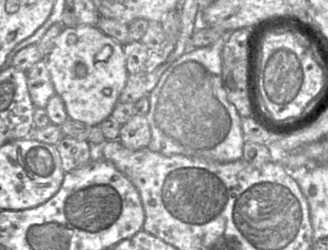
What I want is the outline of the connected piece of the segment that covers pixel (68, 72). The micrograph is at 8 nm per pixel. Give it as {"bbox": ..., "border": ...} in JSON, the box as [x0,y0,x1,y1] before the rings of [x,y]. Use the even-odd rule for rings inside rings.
{"bbox":[46,26,129,126],"border":[[[96,26],[63,28],[46,57],[46,65],[55,94],[63,100],[69,118],[86,126],[99,126],[110,117],[129,75],[123,49],[122,44]]]}

